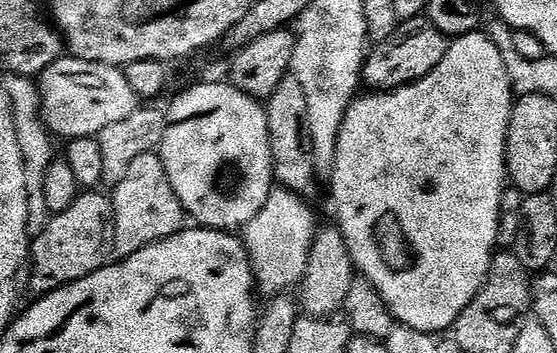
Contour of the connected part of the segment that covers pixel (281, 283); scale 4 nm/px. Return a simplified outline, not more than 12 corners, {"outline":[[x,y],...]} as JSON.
{"outline":[[275,189],[243,228],[253,277],[292,292],[319,222],[302,196]]}

